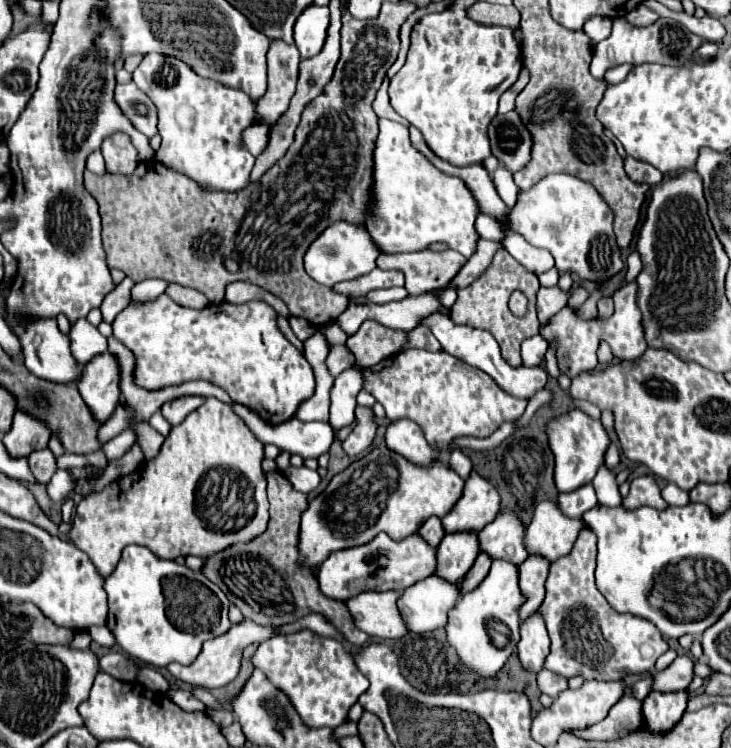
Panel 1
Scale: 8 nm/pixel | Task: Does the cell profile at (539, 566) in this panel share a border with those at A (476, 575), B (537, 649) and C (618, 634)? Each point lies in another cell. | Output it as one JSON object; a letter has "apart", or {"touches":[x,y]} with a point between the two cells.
{"A":"apart","B":{"touches":[529,616]},"C":{"touches":[544,587]}}

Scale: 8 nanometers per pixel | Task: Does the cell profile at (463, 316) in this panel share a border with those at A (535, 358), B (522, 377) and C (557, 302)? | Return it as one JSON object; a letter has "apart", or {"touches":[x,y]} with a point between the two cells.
{"A":{"touches":[520,347]},"B":{"touches":[491,335]},"C":{"touches":[535,308]}}

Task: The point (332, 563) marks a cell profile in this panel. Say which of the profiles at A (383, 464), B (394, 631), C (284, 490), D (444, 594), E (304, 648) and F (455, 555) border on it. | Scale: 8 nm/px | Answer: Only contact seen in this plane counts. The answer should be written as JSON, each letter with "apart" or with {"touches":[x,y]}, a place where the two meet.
{"A":{"touches":[365,543]},"B":{"touches":[372,590]},"C":{"touches":[323,593]},"D":{"touches":[415,583]},"E":"apart","F":{"touches":[435,561]}}

